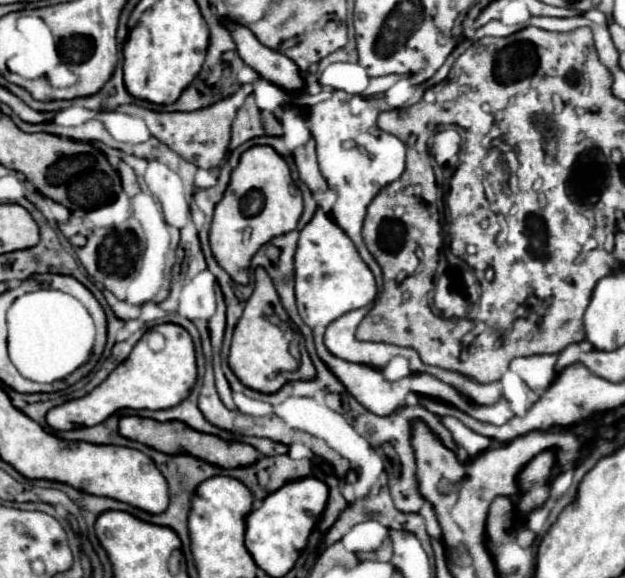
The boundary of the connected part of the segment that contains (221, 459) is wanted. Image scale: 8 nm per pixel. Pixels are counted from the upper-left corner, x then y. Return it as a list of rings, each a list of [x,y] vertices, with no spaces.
[[[123,417],[119,421],[119,433],[127,439],[133,439],[133,441],[139,441],[147,447],[153,447],[161,453],[167,453],[167,455],[179,455],[179,453],[187,453],[187,455],[193,455],[197,459],[203,459],[211,465],[217,465],[217,467],[223,467],[223,469],[235,469],[235,467],[249,467],[253,465],[257,459],[259,459],[259,453],[257,449],[253,449],[251,445],[247,443],[227,443],[227,441],[221,441],[219,437],[215,435],[207,435],[207,433],[199,433],[191,427],[187,427],[185,423],[179,423],[179,421],[167,421],[167,423],[159,423],[159,421],[153,421],[153,419],[141,419],[141,417]]]

